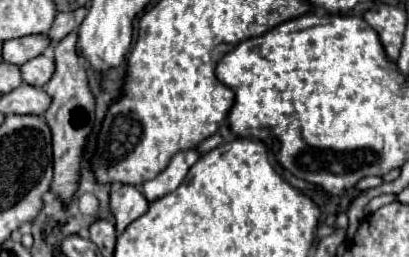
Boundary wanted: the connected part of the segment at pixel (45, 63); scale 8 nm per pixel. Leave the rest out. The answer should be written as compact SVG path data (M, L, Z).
M40 54L40 56L32 58L32 60L28 60L20 70L22 70L22 78L24 78L26 84L44 86L44 84L48 84L48 80L54 74L54 60Z

